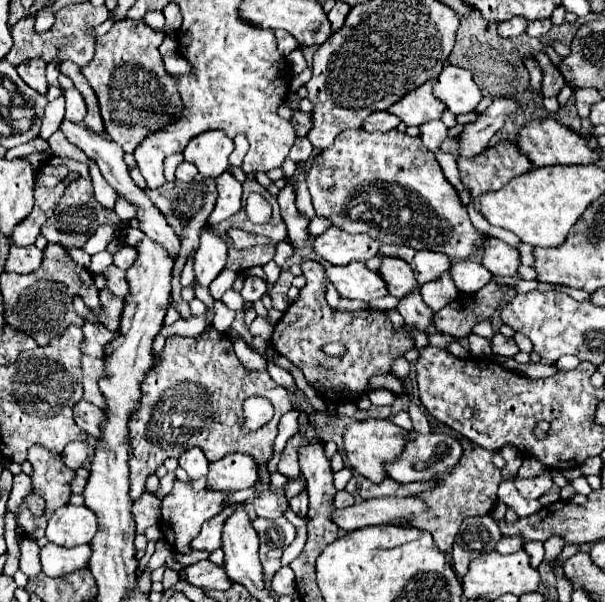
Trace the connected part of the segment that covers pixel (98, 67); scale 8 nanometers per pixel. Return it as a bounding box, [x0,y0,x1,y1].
[83,20,183,152]

